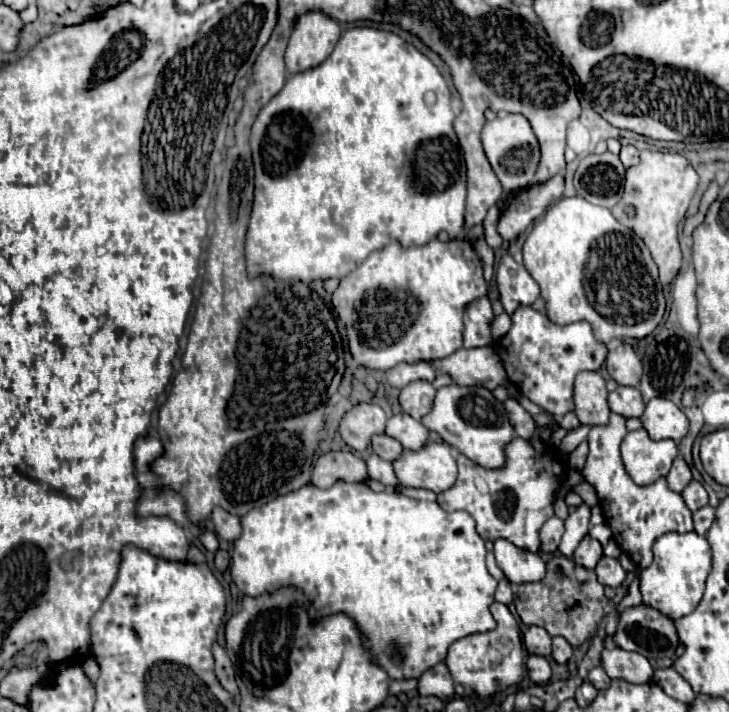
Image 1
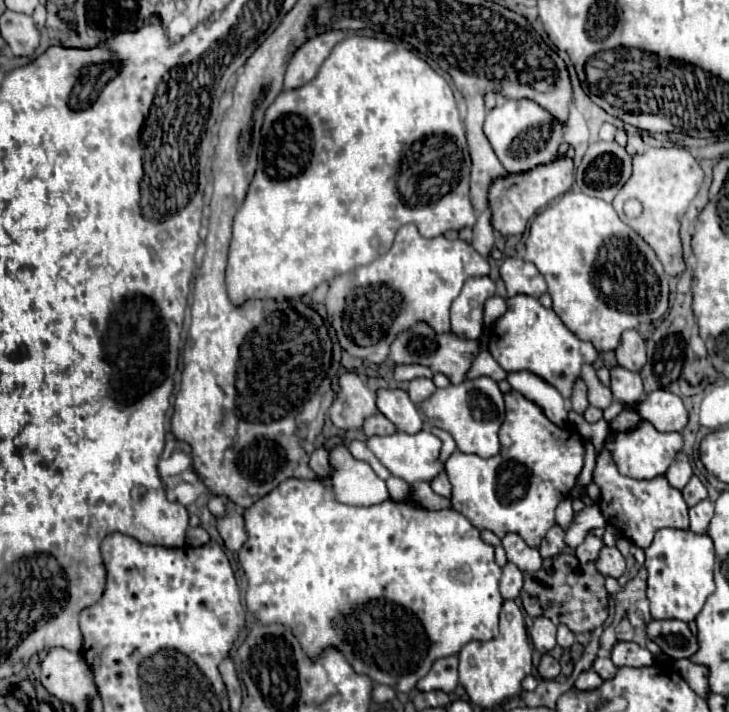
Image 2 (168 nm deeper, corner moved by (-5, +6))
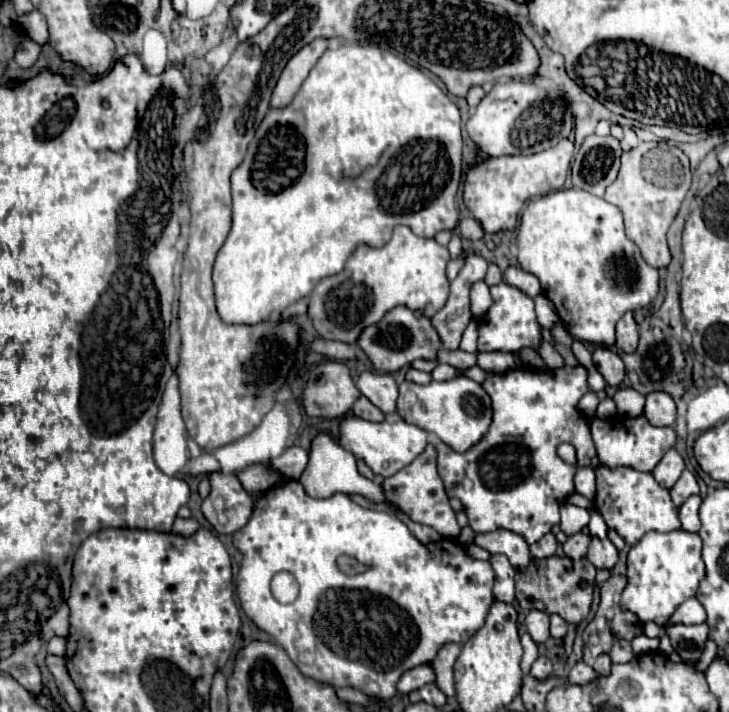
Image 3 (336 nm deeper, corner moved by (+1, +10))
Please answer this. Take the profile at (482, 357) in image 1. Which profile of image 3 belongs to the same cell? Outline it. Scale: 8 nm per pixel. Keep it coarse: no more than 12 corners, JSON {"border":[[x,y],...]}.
{"border":[[397,306],[357,346],[381,372],[437,360],[429,318]]}

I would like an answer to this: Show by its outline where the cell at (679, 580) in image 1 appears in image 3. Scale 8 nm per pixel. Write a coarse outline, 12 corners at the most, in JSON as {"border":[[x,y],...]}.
{"border":[[647,532],[621,608],[663,626],[705,578],[701,538]]}

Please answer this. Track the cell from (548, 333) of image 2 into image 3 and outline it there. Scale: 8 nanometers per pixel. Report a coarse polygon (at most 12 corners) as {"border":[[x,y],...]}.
{"border":[[507,282],[491,286],[479,318],[479,352],[537,348],[533,300]]}

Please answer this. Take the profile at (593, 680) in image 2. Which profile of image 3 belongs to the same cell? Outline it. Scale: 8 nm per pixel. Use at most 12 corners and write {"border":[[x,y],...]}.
{"border":[[583,660],[571,668],[569,682],[579,686],[597,678],[589,664]]}

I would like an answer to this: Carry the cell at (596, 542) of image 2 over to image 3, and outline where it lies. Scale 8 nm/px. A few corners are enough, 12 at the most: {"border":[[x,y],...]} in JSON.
{"border":[[581,532],[563,544],[565,556],[573,560],[587,554],[589,536]]}

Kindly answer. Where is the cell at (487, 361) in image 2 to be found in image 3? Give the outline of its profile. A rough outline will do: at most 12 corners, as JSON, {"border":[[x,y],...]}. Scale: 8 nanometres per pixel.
{"border":[[439,350],[437,360],[465,370],[477,364],[477,354]]}

